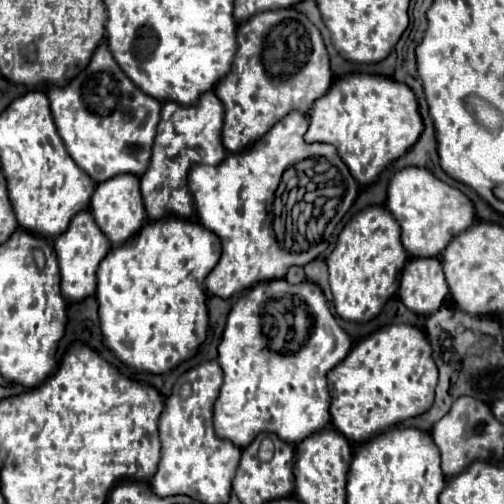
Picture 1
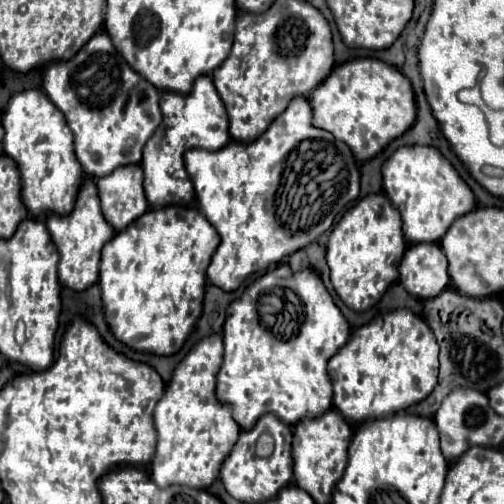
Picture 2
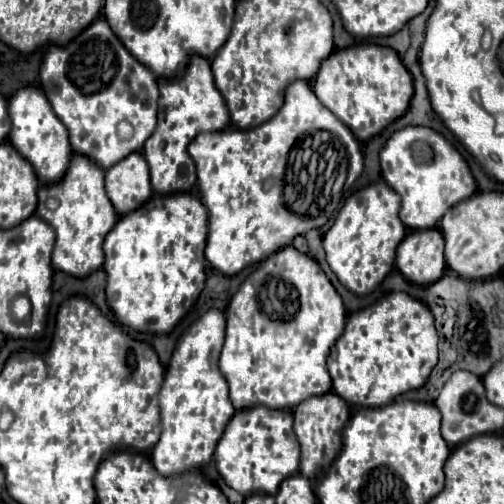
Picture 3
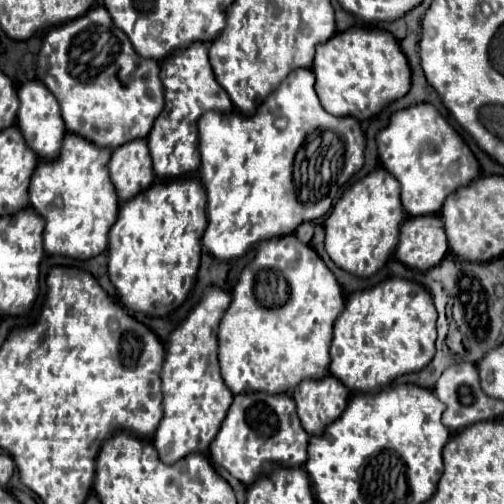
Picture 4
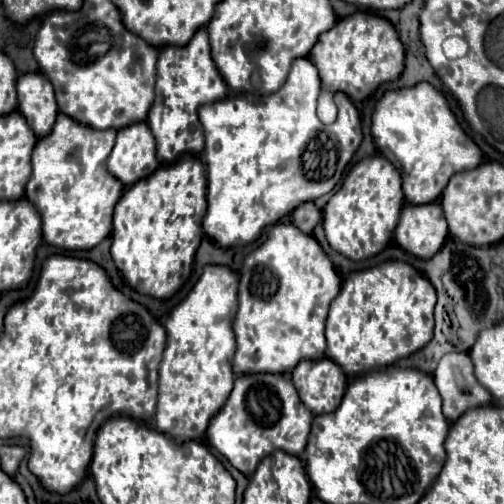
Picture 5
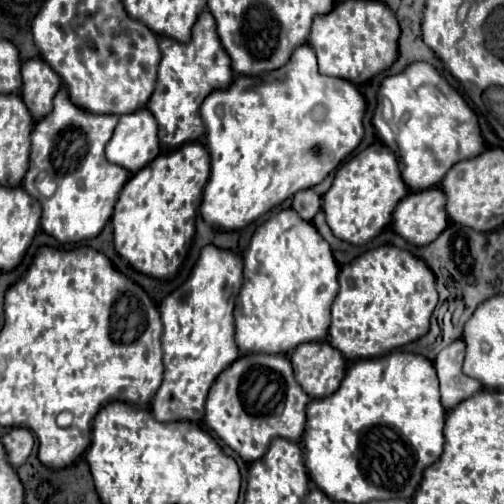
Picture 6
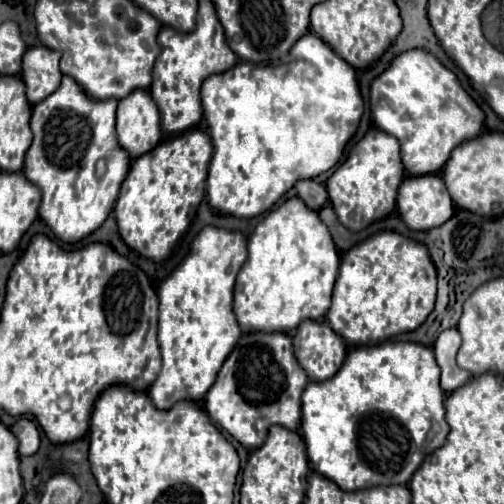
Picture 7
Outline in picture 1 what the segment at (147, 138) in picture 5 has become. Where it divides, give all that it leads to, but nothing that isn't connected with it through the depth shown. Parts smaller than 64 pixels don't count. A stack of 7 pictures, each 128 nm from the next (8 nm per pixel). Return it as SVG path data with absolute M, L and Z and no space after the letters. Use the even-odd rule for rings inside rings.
M114 176L112 180L104 180L104 184L98 184L92 202L90 202L92 216L100 230L108 236L108 240L118 246L132 234L140 230L140 226L146 222L146 212L144 212L144 202L140 196L140 178L138 176Z

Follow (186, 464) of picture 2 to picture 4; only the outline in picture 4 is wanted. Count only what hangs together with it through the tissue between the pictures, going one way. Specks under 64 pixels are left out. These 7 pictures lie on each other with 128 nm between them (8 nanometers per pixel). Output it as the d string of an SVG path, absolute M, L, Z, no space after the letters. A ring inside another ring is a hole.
M206 286L200 302L170 332L162 366L164 416L154 436L154 446L166 464L174 464L190 452L206 452L216 436L230 404L232 392L224 384L218 366L218 322L230 304L230 294L218 286Z

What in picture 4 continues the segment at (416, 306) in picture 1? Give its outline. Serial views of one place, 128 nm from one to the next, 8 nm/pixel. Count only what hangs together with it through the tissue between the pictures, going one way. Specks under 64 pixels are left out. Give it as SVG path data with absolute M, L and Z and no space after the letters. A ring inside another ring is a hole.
M410 216L400 226L396 258L410 268L428 270L448 252L444 222L440 216Z

